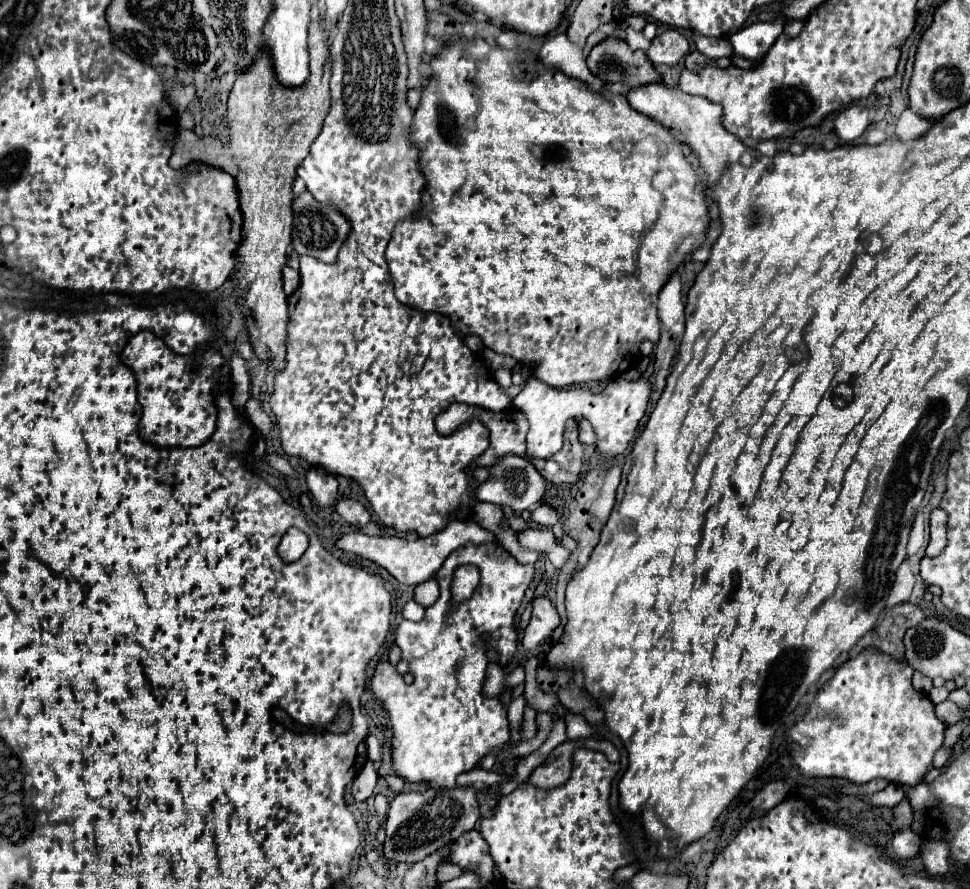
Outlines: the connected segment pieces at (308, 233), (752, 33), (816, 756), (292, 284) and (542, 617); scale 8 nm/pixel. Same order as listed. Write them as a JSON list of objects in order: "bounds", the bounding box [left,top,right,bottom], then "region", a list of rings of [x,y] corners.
[{"bounds":[293,192,351,262],"region":[[[309,192],[295,198],[293,202],[293,248],[297,254],[309,254],[323,262],[335,262],[337,252],[349,234],[349,228],[351,228],[349,222],[343,220],[343,216],[337,210],[319,204],[317,200],[313,200]]]},{"bounds":[729,20,783,60],"region":[[[781,20],[757,22],[747,28],[741,28],[739,32],[729,36],[729,42],[733,46],[733,56],[741,56],[747,60],[761,60],[769,52],[781,30],[783,30]]]},{"bounds":[789,650,945,786],"region":[[[865,650],[857,658],[851,658],[839,666],[817,692],[801,720],[789,730],[795,740],[793,745],[799,745],[803,750],[797,754],[798,761],[795,762],[800,773],[807,778],[842,778],[851,782],[885,778],[893,784],[917,786],[933,768],[933,756],[943,746],[945,724],[935,716],[935,706],[929,696],[915,692],[911,686],[911,676],[913,668],[907,662],[897,662],[879,650]]]},{"bounds":[283,266,299,296],"region":[[[291,266],[283,268],[283,284],[285,284],[283,286],[285,294],[291,296],[297,290],[297,286],[299,286],[299,272],[295,268],[291,268]]]},{"bounds":[523,598,559,650],"region":[[[533,598],[531,602],[531,622],[525,628],[523,648],[535,650],[541,640],[549,638],[549,634],[559,626],[559,616],[549,598]]]}]

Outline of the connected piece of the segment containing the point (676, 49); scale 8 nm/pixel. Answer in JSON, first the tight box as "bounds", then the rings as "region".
{"bounds":[647,30,689,66],"region":[[[667,30],[651,40],[647,58],[653,62],[653,66],[661,66],[661,64],[675,66],[687,52],[689,52],[687,38],[677,30]]]}

